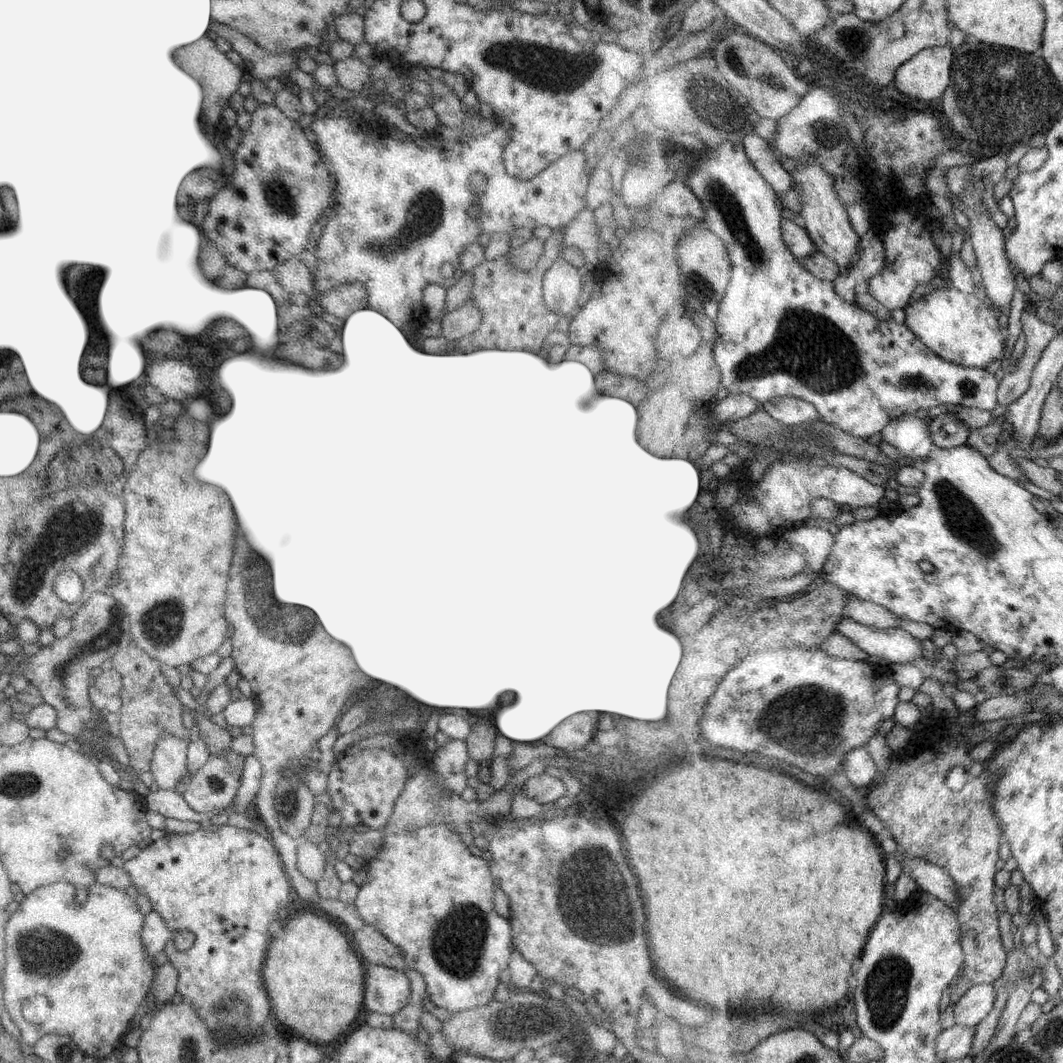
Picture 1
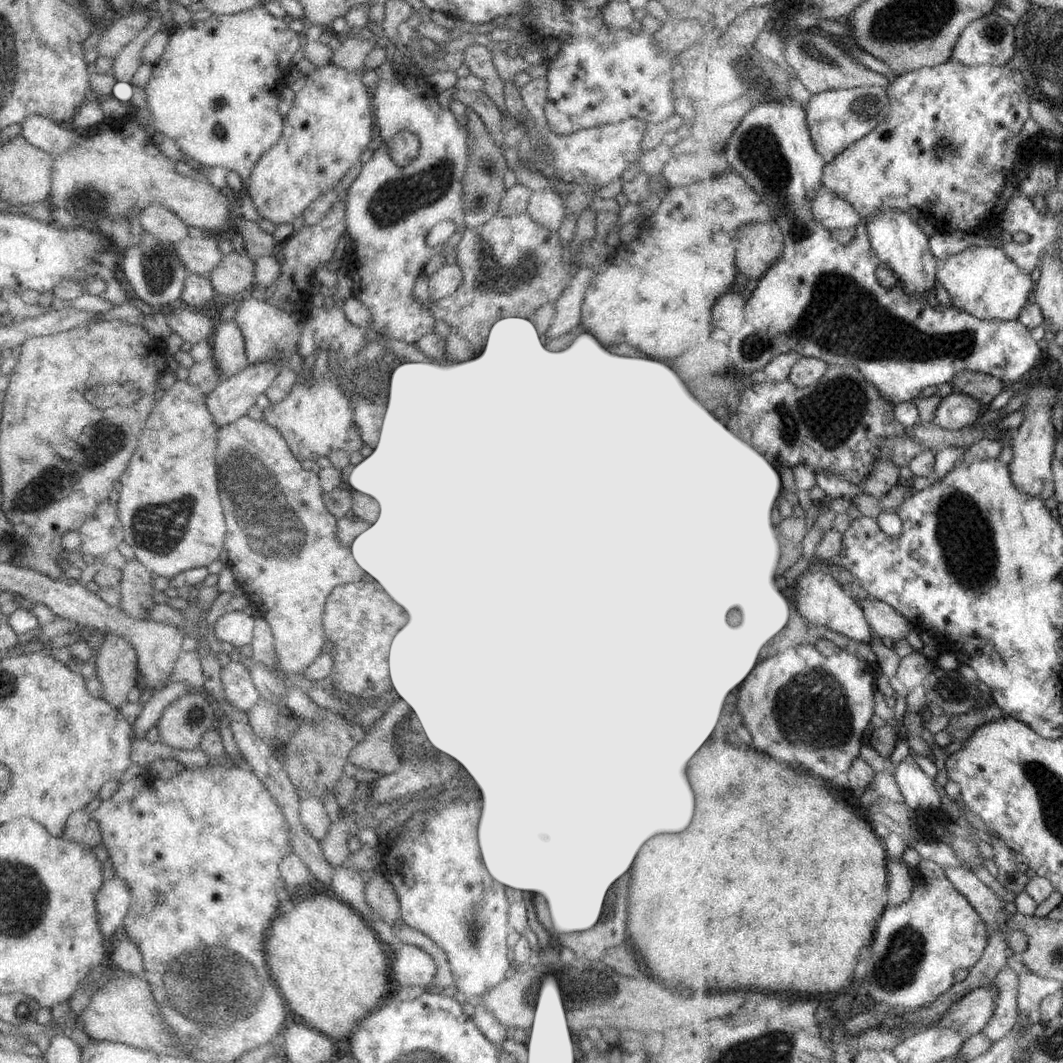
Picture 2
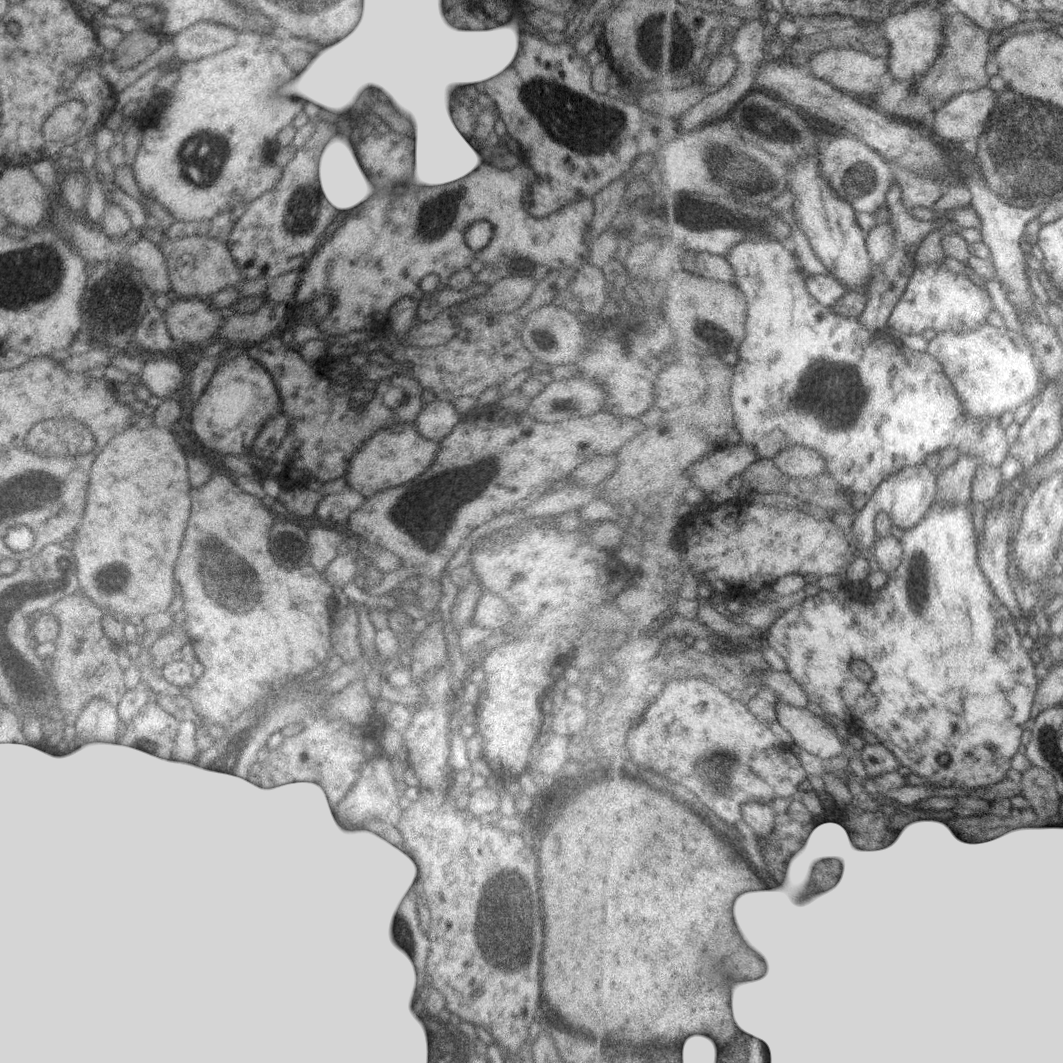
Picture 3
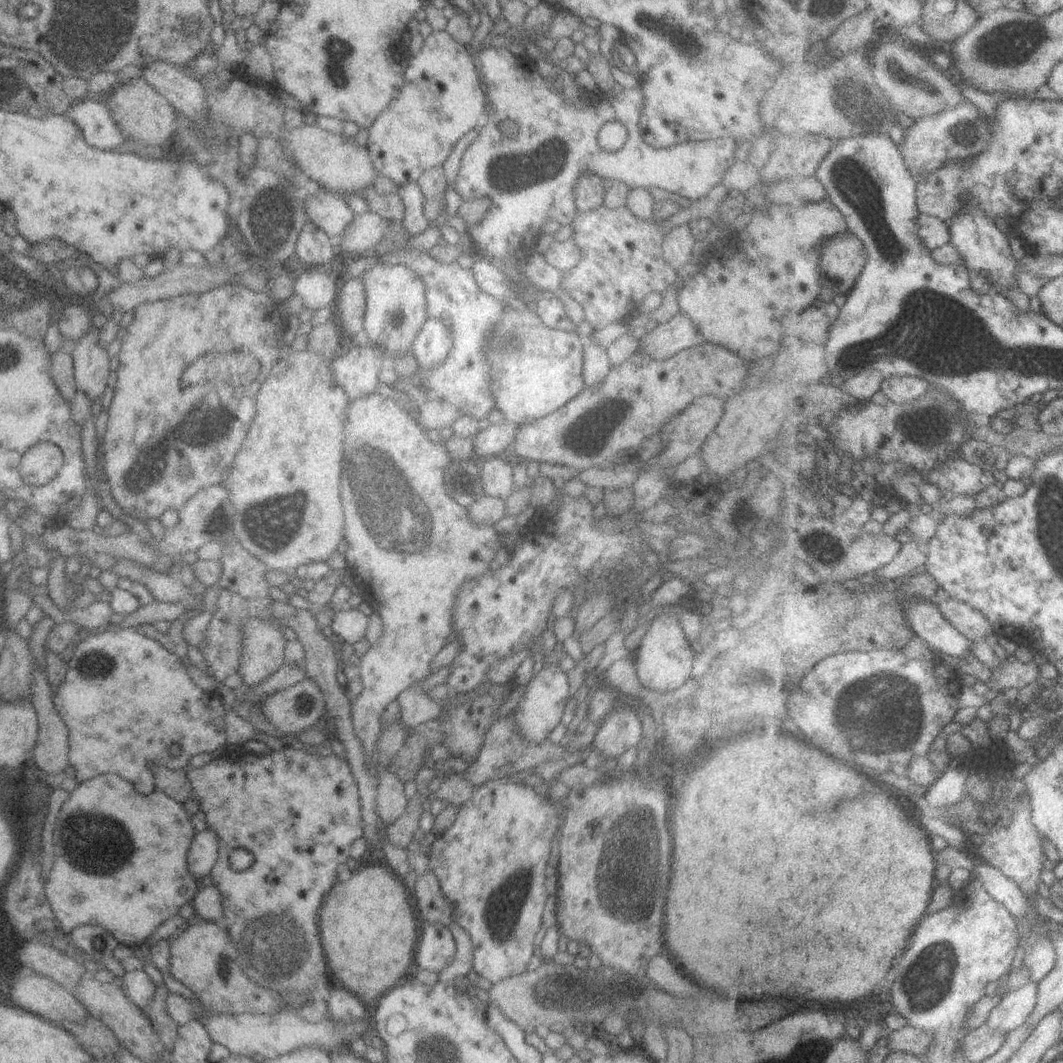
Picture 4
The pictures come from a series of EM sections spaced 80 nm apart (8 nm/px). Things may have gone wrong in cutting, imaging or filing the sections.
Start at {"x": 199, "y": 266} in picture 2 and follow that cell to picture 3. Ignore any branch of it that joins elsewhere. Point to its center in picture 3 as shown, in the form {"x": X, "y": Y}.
{"x": 191, "y": 322}

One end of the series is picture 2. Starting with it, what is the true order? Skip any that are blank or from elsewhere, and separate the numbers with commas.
2, 4, 1, 3

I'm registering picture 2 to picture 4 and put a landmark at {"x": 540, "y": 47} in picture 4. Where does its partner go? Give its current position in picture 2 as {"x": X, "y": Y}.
{"x": 433, "y": 59}

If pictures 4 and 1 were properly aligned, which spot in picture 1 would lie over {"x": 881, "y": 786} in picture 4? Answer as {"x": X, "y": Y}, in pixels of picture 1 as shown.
{"x": 821, "y": 794}

